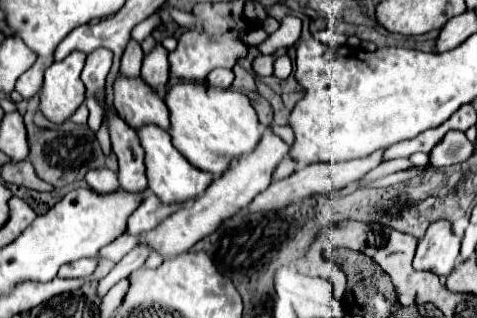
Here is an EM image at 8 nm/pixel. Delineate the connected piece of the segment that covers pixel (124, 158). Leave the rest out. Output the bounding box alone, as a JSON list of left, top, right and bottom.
[93,89,147,191]

